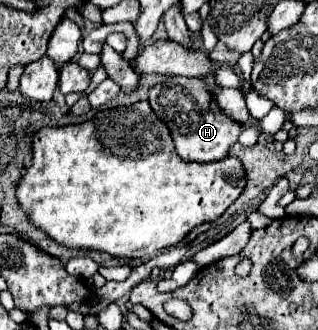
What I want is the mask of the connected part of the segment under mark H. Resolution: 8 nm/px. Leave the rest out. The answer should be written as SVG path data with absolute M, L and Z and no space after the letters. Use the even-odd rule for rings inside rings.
M166 77L162 83L150 87L148 101L154 113L168 125L176 151L184 161L208 163L224 159L244 129L238 121L232 121L222 113L202 79Z

